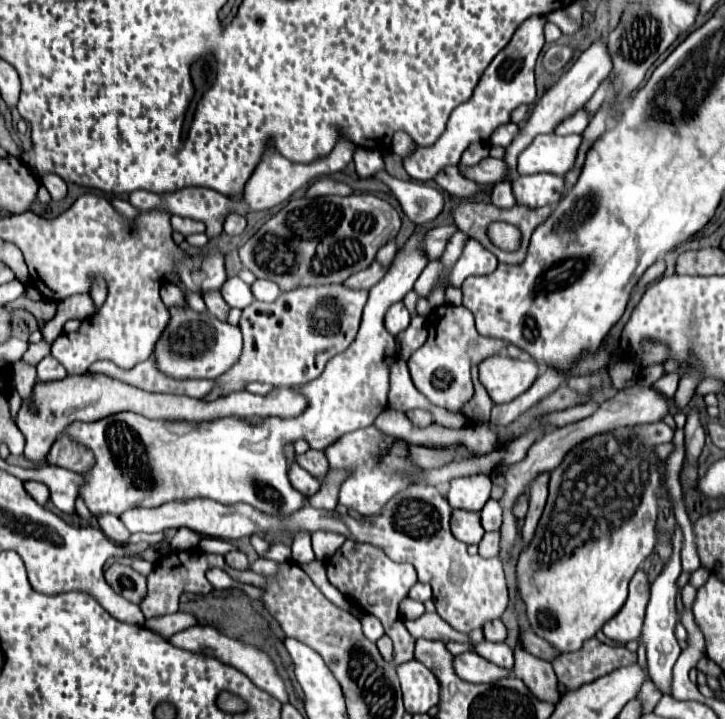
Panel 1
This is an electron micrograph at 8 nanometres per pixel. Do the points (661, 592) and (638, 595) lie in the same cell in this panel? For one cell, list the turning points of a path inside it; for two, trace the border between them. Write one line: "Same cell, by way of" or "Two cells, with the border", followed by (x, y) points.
Two cells, with the border (639, 641), (642, 632), (642, 627), (644, 624), (646, 607), (649, 603), (651, 584)

